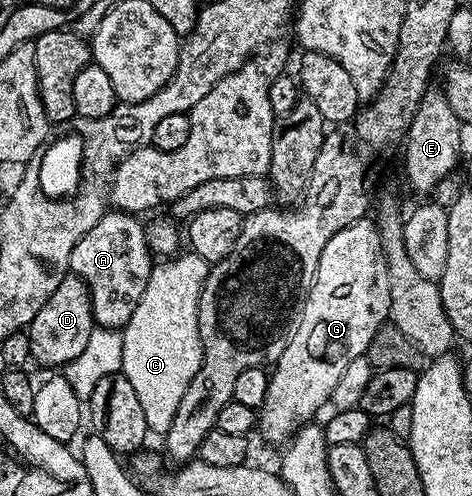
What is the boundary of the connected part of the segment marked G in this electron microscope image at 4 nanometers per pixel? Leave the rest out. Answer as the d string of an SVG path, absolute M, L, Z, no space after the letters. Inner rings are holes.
M362 219L327 239L327 247L323 247L323 255L319 255L313 285L299 310L287 347L269 373L269 386L259 410L259 433L261 429L267 440L284 442L292 438L302 425L312 422L317 408L332 398L335 383L339 383L339 375L347 371L347 363L368 354L371 339L386 324L390 303L389 264L385 261L385 247L378 226L372 225L369 219Z

